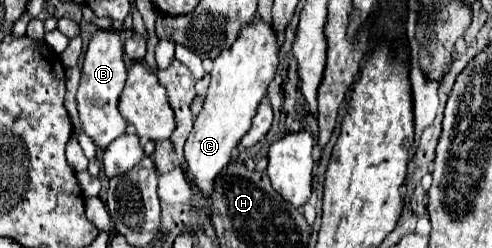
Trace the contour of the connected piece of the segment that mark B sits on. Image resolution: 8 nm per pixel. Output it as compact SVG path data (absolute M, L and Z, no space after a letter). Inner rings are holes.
M98 30L84 54L82 64L82 80L78 86L78 112L82 130L94 140L98 148L106 148L114 138L124 134L126 122L118 112L118 96L126 82L126 66L124 66L124 42L130 38L130 32L114 32L114 30Z

